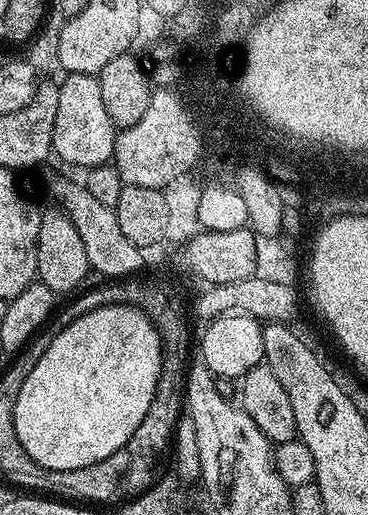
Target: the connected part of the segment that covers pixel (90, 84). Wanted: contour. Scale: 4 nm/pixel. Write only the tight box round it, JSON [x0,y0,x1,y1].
[53,73,118,169]

